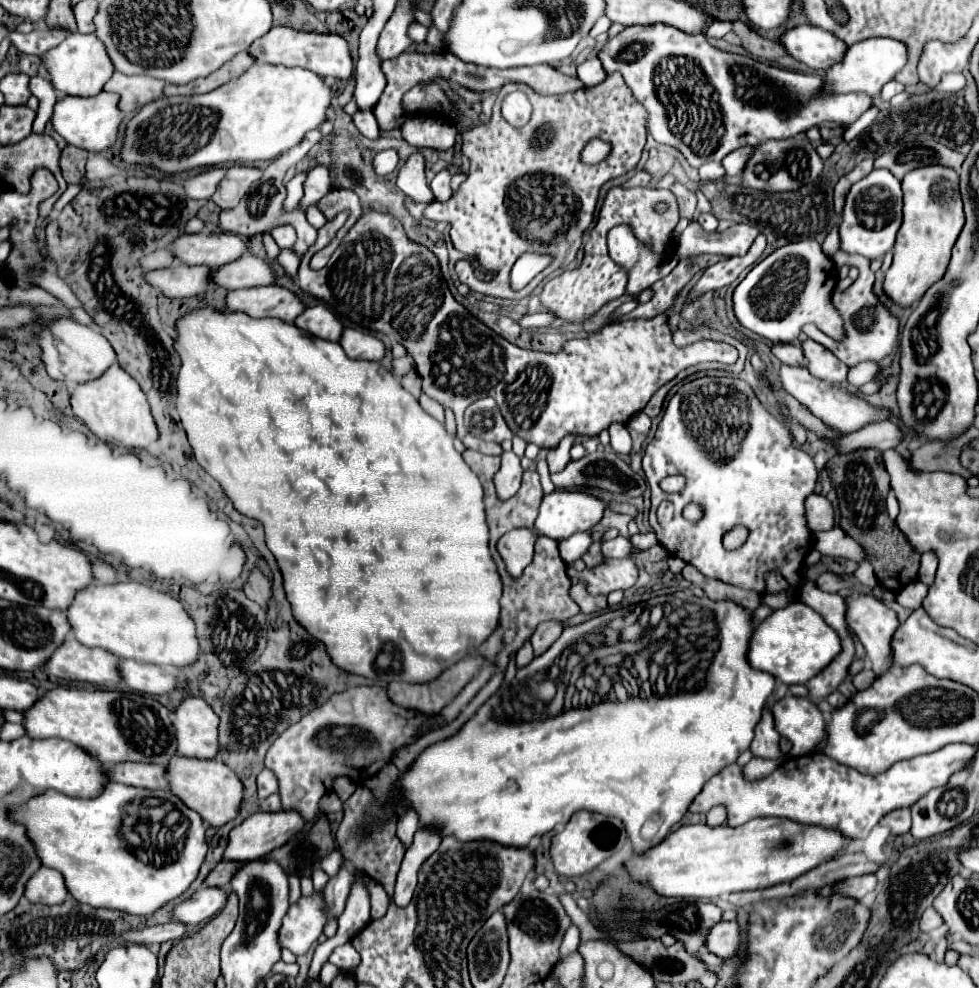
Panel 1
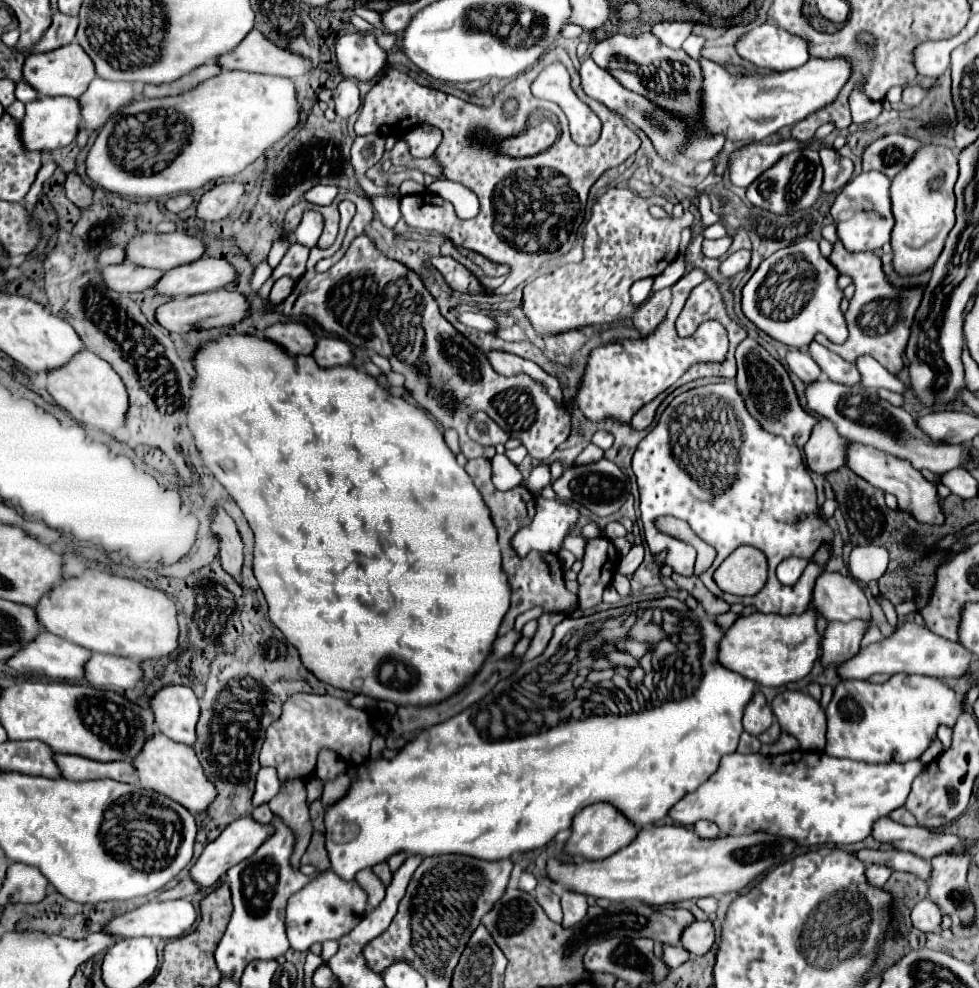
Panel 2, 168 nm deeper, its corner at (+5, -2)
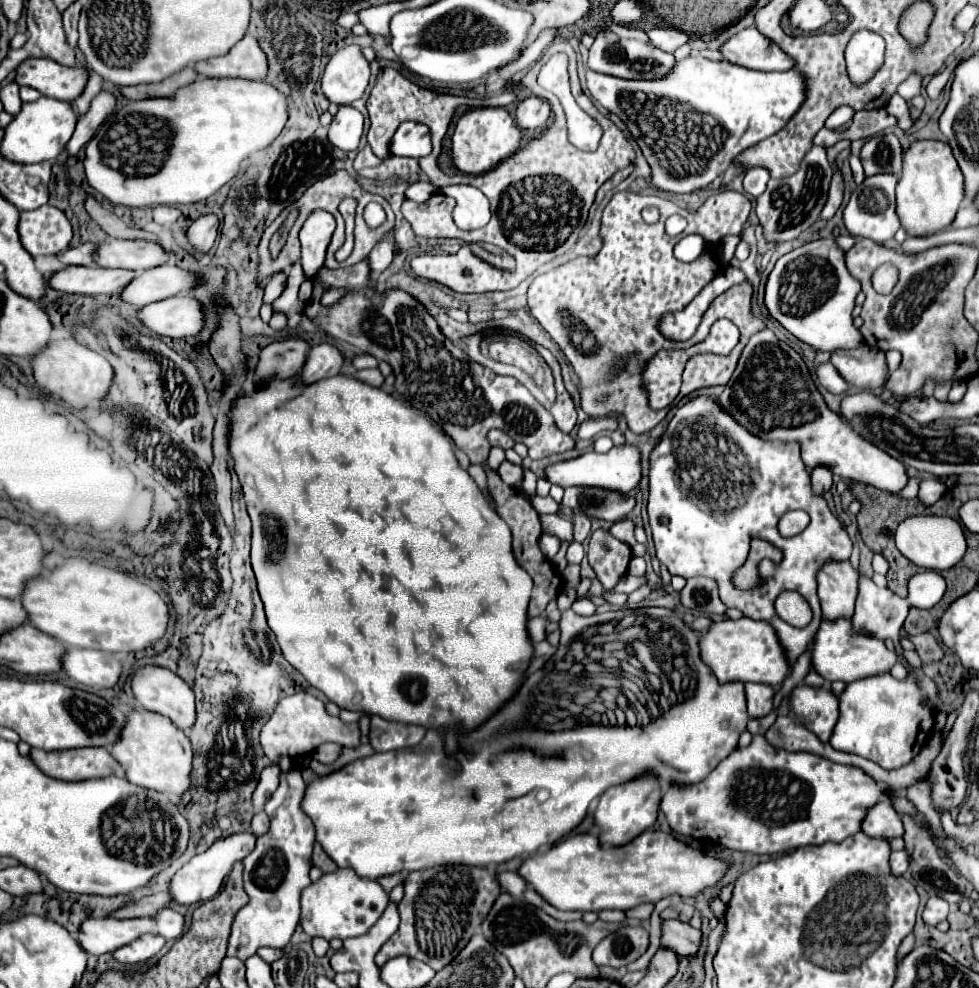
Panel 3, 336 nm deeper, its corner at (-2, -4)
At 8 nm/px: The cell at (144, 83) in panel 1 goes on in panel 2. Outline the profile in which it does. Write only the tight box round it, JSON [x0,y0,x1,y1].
[80,79,134,131]

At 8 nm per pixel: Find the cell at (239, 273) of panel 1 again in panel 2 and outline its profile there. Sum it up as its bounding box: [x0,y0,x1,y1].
[152,257,234,297]

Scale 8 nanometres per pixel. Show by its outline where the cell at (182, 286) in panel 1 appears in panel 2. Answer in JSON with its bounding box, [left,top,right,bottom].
[100,265,164,293]

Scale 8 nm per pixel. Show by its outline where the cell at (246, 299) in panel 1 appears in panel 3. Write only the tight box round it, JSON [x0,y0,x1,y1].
[139,295,203,337]

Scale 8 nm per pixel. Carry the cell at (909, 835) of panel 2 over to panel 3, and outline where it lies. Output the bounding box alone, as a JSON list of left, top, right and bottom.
[863,799,905,841]

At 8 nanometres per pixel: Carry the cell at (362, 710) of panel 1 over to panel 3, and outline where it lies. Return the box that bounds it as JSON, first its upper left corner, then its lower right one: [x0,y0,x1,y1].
[261,691,361,763]

